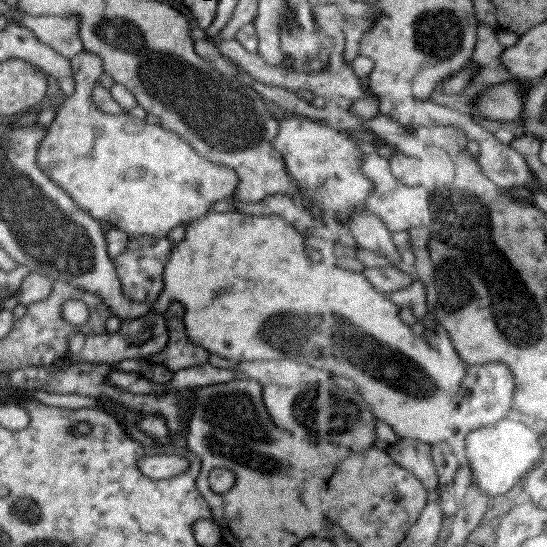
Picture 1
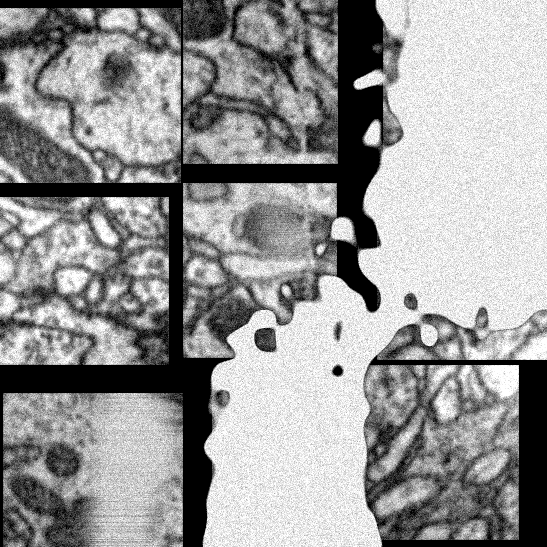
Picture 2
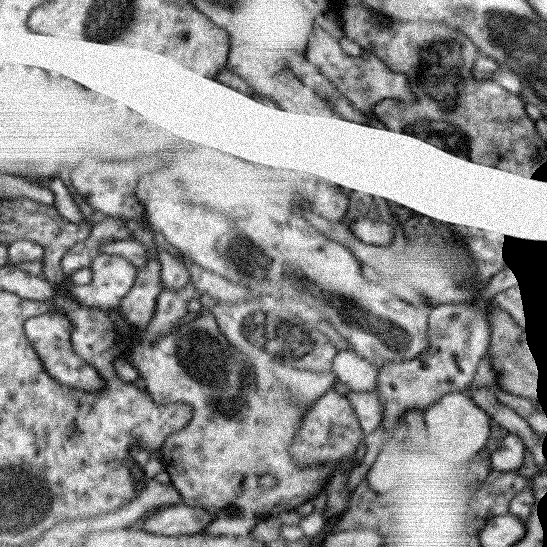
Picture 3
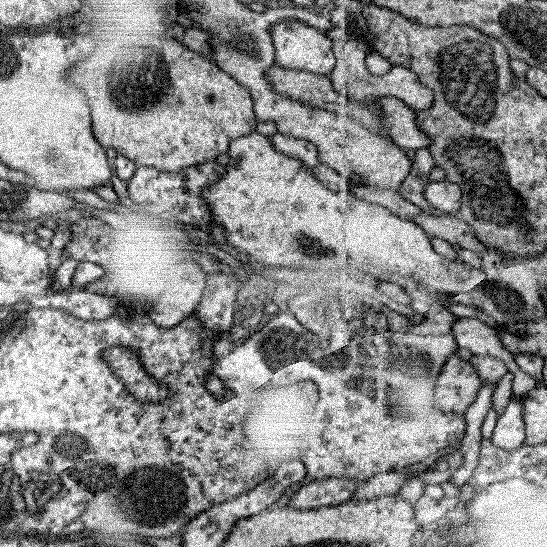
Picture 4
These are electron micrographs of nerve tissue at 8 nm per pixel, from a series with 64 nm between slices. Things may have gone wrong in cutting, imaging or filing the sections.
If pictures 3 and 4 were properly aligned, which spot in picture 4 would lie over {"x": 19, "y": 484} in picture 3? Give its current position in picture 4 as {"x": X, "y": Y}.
{"x": 152, "y": 480}

